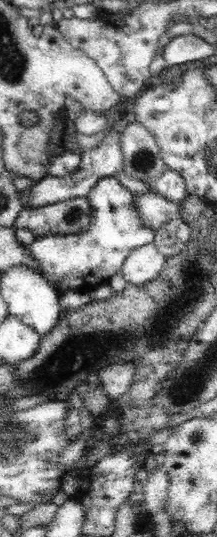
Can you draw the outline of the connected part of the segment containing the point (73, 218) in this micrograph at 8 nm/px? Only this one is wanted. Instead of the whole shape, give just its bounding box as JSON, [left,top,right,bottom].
[16,197,92,238]

